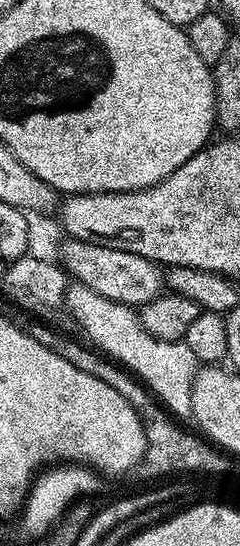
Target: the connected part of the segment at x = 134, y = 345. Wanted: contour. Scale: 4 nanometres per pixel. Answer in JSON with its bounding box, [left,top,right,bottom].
[67,284,199,419]

